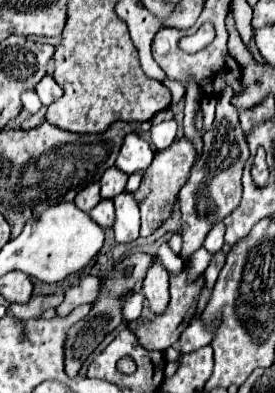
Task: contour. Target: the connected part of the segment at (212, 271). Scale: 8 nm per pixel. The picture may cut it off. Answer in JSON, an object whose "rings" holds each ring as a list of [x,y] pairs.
{"rings":[[[224,244],[222,249],[215,254],[209,266],[204,272],[207,287],[212,290],[216,281],[218,279],[218,275],[225,263],[226,255],[228,251],[230,251],[231,247],[228,244]]]}

